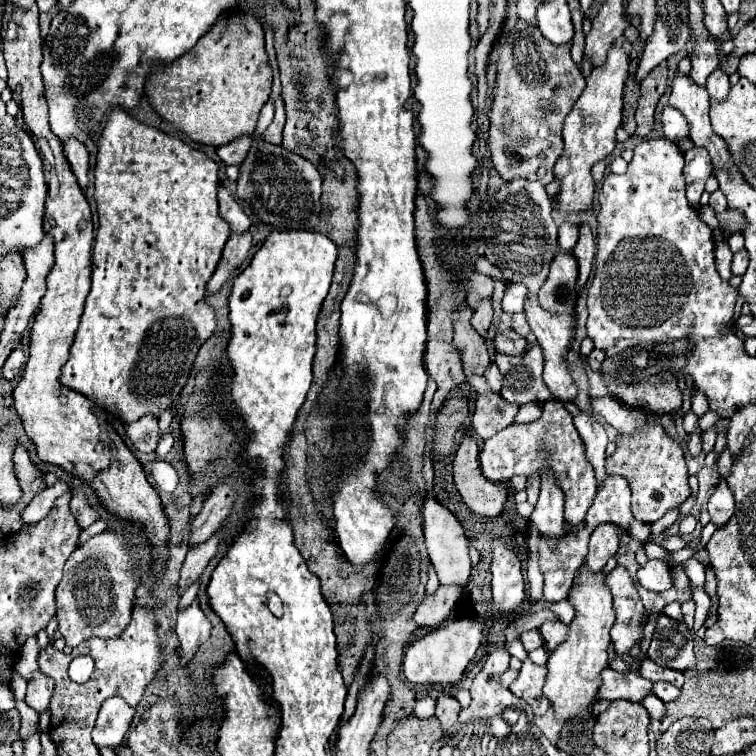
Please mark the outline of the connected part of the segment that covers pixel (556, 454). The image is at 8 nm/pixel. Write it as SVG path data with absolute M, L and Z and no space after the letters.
M556 399L546 401L542 417L538 421L528 425L510 425L502 429L500 433L484 441L480 451L480 469L488 481L506 483L514 475L530 475L542 471L544 465L548 465L556 473L560 489L566 495L566 521L572 525L582 523L596 495L596 475L584 455L584 443L572 423L572 415Z

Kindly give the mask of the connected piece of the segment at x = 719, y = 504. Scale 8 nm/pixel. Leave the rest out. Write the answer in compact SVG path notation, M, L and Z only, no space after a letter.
M720 479L716 483L716 489L714 489L712 497L710 497L710 517L720 527L732 515L734 515L734 497L732 497L732 491L728 489L726 481Z

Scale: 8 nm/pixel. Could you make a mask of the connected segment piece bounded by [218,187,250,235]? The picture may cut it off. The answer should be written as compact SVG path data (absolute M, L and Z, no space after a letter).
M220 187L218 201L220 201L220 217L230 225L230 235L244 233L250 229L248 215L242 211L242 207L236 203L236 199L228 193L228 189Z

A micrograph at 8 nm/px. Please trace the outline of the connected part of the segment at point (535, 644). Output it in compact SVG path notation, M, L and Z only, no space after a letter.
M538 629L524 633L520 639L522 639L526 651L534 651L534 649L538 649L538 647L544 647L544 641L542 641L542 635L540 635Z

